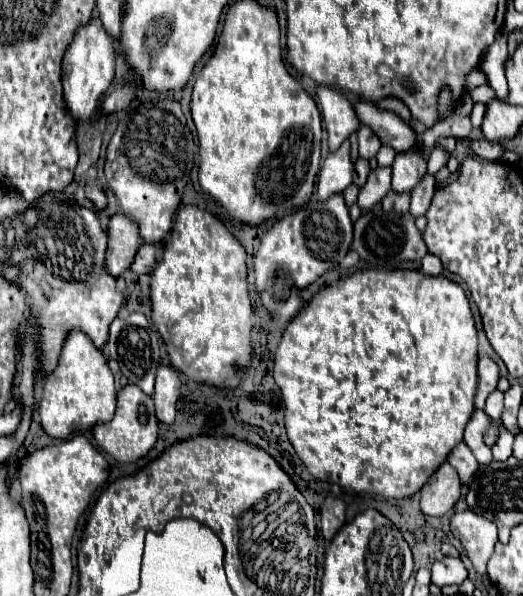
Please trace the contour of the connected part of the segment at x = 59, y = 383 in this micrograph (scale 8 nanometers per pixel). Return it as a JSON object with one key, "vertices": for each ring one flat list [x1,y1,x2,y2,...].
{"vertices":[[69,331,63,343,59,365,45,379,43,399,39,403,41,425,47,435,65,439,75,431,91,429,97,421,109,421,115,413,113,373,101,349,97,349,83,331]]}

